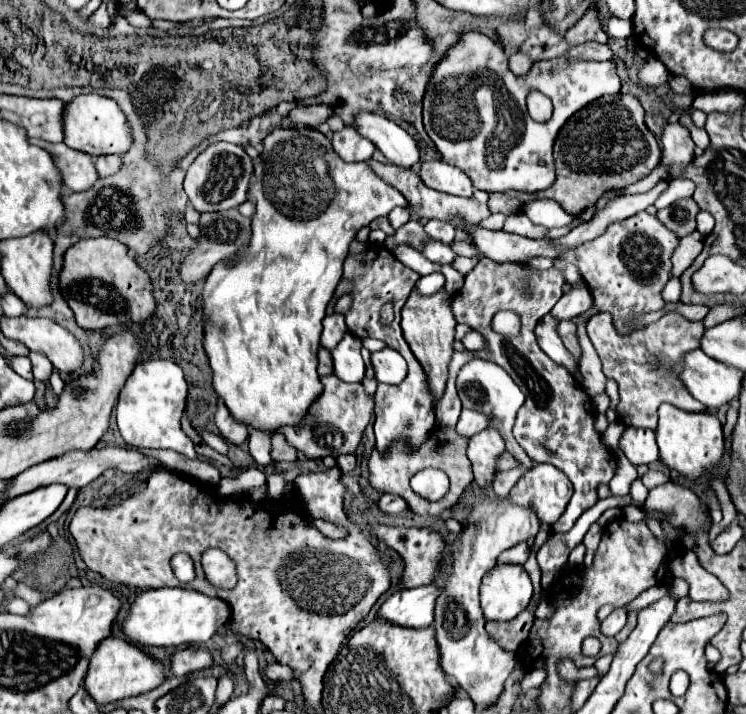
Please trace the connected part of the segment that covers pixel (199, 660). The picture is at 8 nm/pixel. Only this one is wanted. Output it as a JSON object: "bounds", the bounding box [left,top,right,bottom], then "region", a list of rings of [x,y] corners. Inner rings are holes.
{"bounds":[170,646,214,676],"region":[[[190,646],[190,648],[180,650],[180,652],[176,652],[172,656],[170,672],[174,676],[186,676],[190,672],[204,670],[204,668],[212,668],[212,666],[214,666],[214,658],[212,658],[212,654],[208,650]]]}

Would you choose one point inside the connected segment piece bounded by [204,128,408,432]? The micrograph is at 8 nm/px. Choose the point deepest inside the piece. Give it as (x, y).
(263, 313)

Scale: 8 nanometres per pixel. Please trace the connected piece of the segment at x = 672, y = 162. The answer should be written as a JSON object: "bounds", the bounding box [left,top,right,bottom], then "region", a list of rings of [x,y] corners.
{"bounds":[662,122,694,174],"region":[[[668,122],[662,132],[662,164],[670,166],[670,174],[682,174],[694,158],[694,142],[690,130],[680,122]]]}

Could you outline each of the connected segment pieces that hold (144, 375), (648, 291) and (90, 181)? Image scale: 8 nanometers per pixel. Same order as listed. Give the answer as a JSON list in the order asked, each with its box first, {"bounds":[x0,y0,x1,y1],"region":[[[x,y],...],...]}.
[{"bounds":[116,360,198,460],"region":[[[146,360],[135,366],[122,386],[116,404],[118,430],[132,448],[168,448],[176,450],[192,460],[198,460],[192,440],[182,432],[180,420],[186,406],[188,386],[182,368],[172,360]]]},{"bounds":[560,212,680,336],"region":[[[638,212],[636,216],[622,220],[618,224],[610,224],[608,230],[576,248],[560,252],[560,260],[574,264],[592,298],[598,312],[610,312],[614,316],[616,330],[626,336],[632,334],[638,326],[626,326],[626,322],[634,316],[642,316],[654,310],[662,310],[666,306],[662,298],[662,290],[666,282],[672,278],[672,254],[678,246],[680,238],[664,228],[656,216],[648,212]]]},{"bounds":[30,140,100,192],"region":[[[30,140],[32,144],[44,148],[46,152],[50,152],[50,156],[54,158],[56,166],[62,172],[64,184],[72,190],[72,192],[84,192],[88,188],[94,186],[94,182],[100,178],[94,166],[94,156],[86,154],[86,152],[78,152],[70,146],[66,146],[64,142],[60,144],[52,144],[52,142],[44,142],[44,140]]]}]

